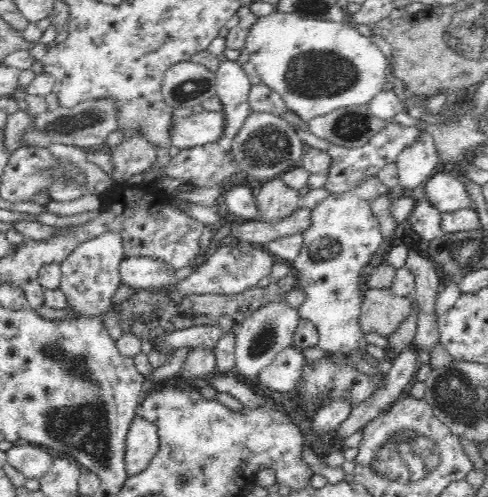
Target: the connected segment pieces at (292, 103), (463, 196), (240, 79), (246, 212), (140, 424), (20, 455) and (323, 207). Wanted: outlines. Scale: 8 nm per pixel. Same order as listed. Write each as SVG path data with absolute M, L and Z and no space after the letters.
M274 12L259 17L250 29L246 42L249 61L255 66L261 82L277 92L285 105L304 122L340 107L369 104L370 99L386 83L386 56L368 35L360 34L349 22L312 20L296 13Z
M439 169L426 179L421 191L440 213L472 208L461 178L454 176L451 172L446 172L445 169Z
M238 59L220 61L215 73L216 95L220 97L222 111L226 113L226 130L218 143L229 152L230 141L251 112L247 96L253 84Z
M246 183L228 184L228 188L222 192L219 199L223 203L227 215L234 214L246 221L256 221L257 206L252 191Z
M140 416L128 427L125 438L125 467L127 475L144 470L159 451L157 426Z
M26 443L12 446L6 451L6 454L6 462L18 472L22 472L25 478L40 480L52 468L52 453L48 453L41 445Z
M367 174L357 180L357 185L339 193L331 193L311 208L310 226L303 232L303 248L299 256L290 262L292 271L299 278L299 289L307 293L307 300L299 307L301 319L312 321L319 332L317 347L331 353L348 355L353 350L365 349L366 336L359 323L360 304L364 296L360 292L361 272L374 257L379 246L384 242L378 229L376 216L372 213L372 200L388 194L388 186L380 181L377 174Z

